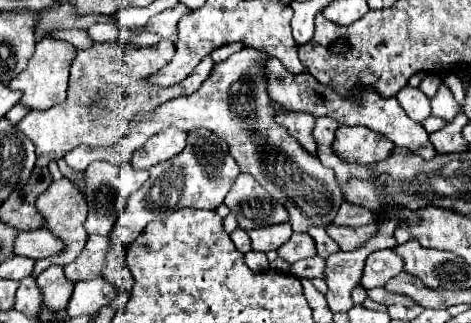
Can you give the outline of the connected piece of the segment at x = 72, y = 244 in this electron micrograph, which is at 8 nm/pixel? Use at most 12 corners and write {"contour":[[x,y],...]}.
{"contour":[[68,178],[38,196],[44,228],[62,252],[36,260],[32,278],[80,256],[88,204]]}

